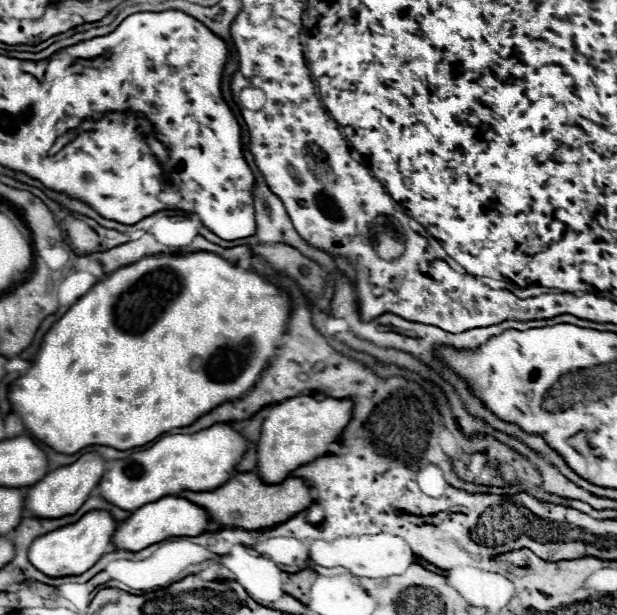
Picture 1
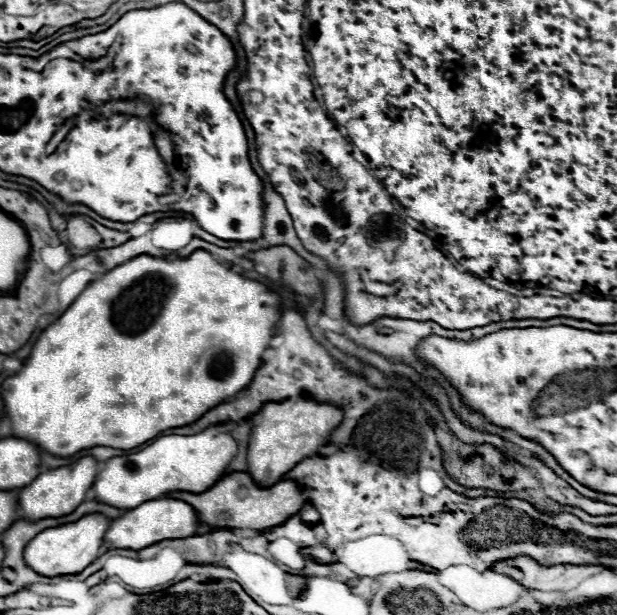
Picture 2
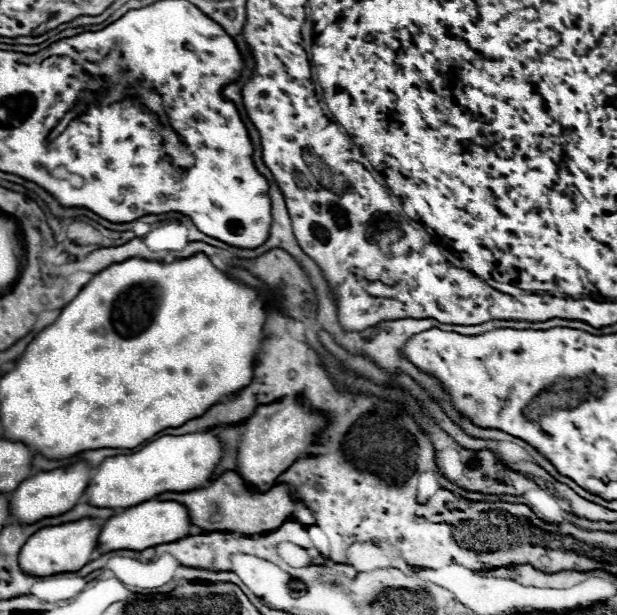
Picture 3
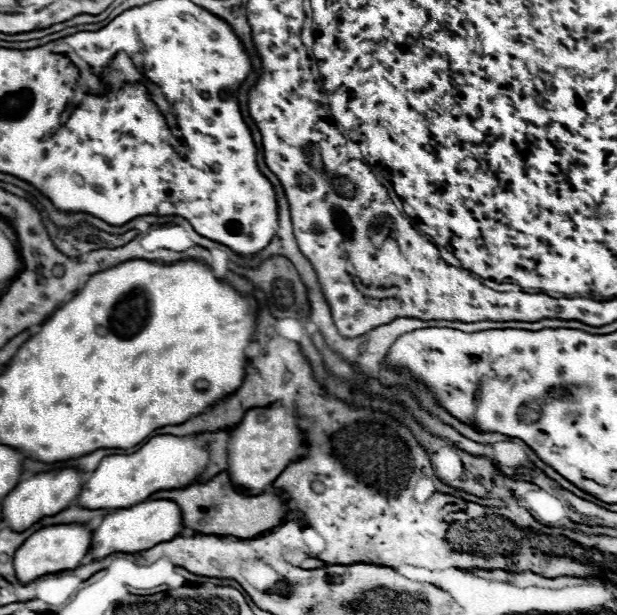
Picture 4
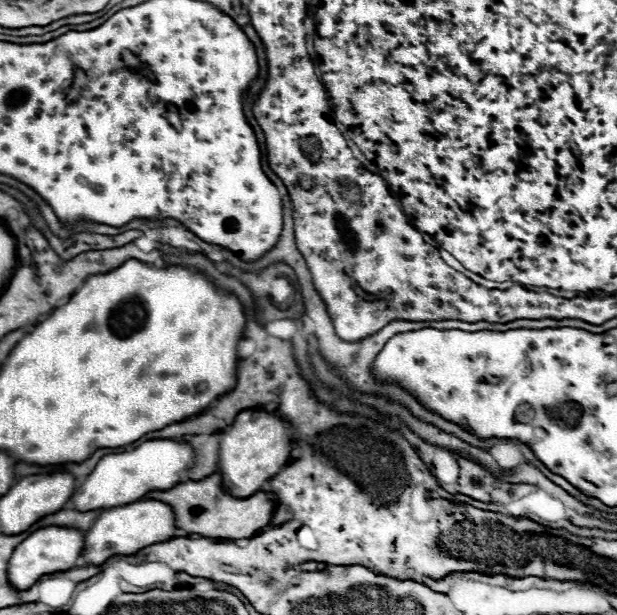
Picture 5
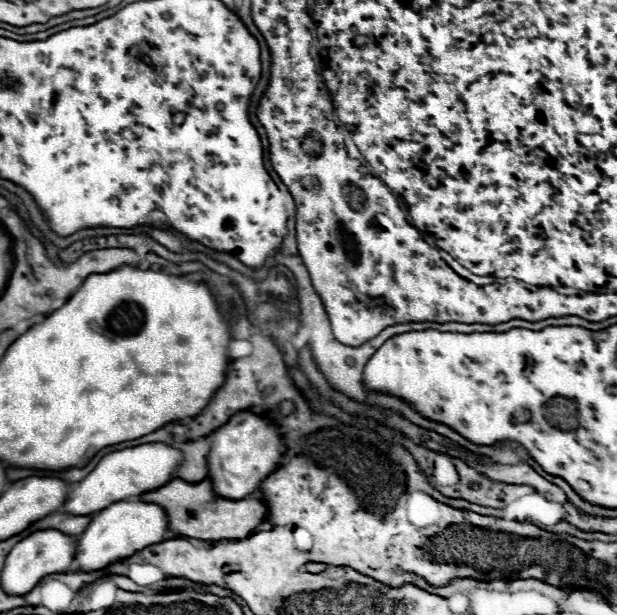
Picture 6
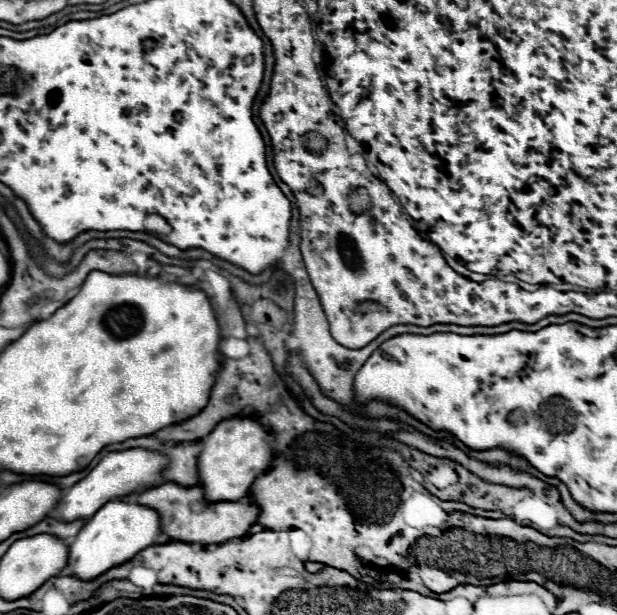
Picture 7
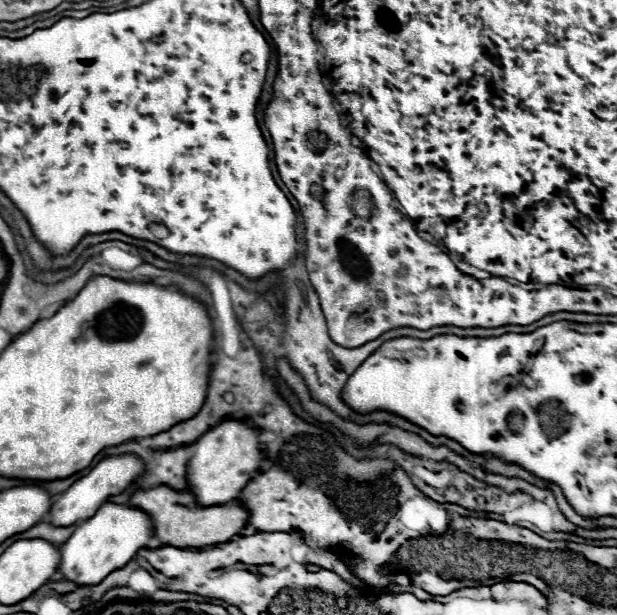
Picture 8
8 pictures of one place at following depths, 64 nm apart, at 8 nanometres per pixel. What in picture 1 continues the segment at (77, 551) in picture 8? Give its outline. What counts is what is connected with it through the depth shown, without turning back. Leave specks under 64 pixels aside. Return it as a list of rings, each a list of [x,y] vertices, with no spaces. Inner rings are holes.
[[[166,496],[152,504],[144,504],[130,518],[122,520],[112,536],[112,542],[122,550],[138,552],[138,550],[144,550],[144,548],[148,548],[156,542],[162,542],[166,538],[172,538],[172,536],[200,536],[200,534],[208,532],[210,524],[212,524],[212,518],[208,516],[208,512],[204,508],[192,504],[186,498]]]

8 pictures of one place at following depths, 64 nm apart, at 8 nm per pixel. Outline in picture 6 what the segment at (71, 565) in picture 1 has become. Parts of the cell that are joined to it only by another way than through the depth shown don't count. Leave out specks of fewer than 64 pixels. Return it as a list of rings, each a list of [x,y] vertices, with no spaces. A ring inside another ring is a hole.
[[[38,530],[38,532],[30,534],[28,538],[20,540],[10,550],[10,554],[4,562],[4,570],[2,570],[2,588],[8,594],[22,596],[24,592],[30,592],[44,576],[66,572],[74,560],[76,546],[78,546],[78,538],[64,534],[60,530]]]

